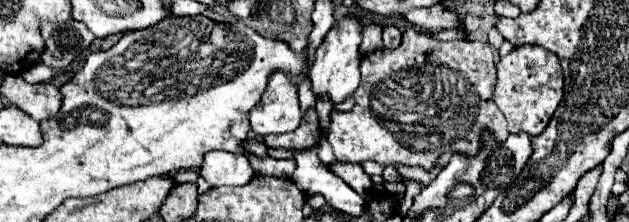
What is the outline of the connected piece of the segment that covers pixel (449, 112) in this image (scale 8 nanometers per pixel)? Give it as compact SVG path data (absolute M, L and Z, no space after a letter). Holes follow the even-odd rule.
M408 29L402 33L402 43L396 49L376 49L370 55L362 57L360 63L362 81L354 93L356 105L348 113L332 111L328 125L328 143L334 149L338 161L376 161L382 167L396 165L418 165L430 171L438 157L446 151L464 151L468 157L474 157L482 149L482 133L488 131L494 135L494 141L504 141L508 137L506 121L500 109L494 103L494 85L496 85L496 65L492 47L482 41L434 41L428 35ZM388 109L408 109L412 113L406 123L388 121Z

